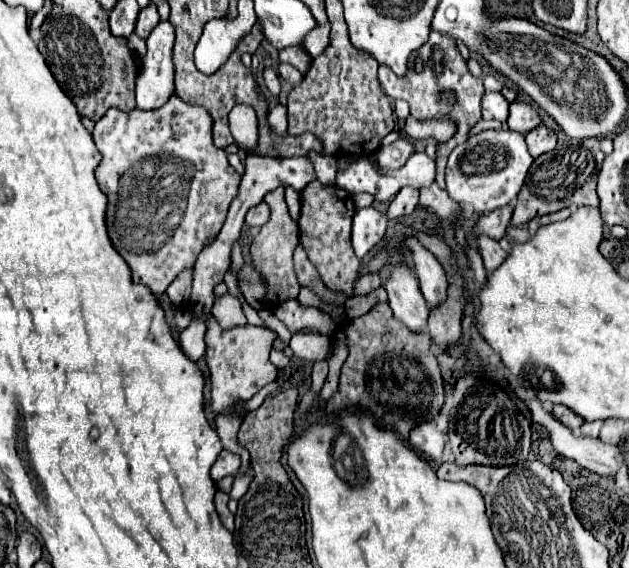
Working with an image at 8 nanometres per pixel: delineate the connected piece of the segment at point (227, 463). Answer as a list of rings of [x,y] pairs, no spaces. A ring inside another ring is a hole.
[[[224,449],[224,451],[218,455],[216,463],[212,465],[210,475],[212,475],[214,481],[220,481],[220,479],[226,477],[226,475],[234,475],[234,473],[238,471],[238,467],[240,467],[240,457],[238,457],[236,453],[230,453],[230,451]]]

